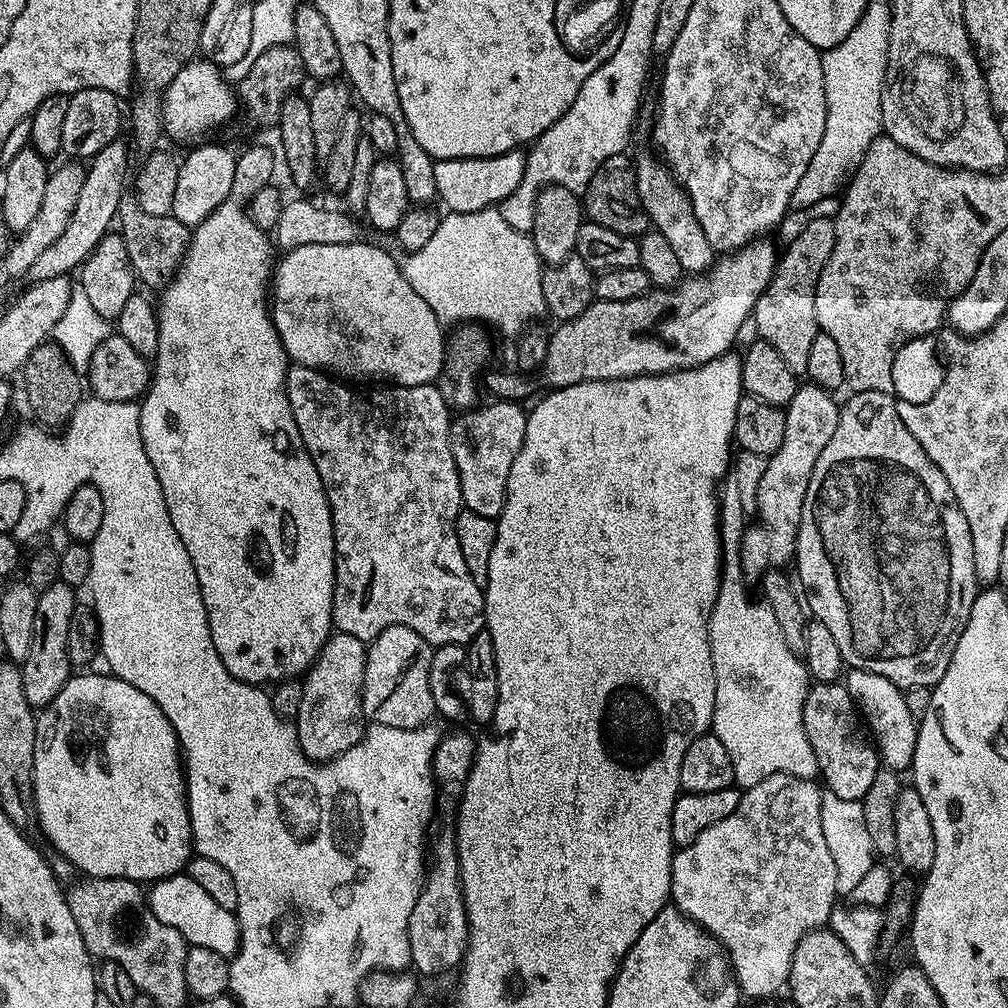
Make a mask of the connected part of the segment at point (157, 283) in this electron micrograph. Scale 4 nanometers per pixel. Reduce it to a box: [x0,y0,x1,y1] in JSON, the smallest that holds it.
[118,198,190,290]

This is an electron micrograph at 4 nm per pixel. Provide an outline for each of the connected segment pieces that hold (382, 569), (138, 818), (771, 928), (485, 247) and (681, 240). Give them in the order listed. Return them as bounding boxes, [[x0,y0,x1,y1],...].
[[286,364,486,646],[34,674,194,882],[671,774,837,1000],[402,207,546,337],[636,159,714,274]]

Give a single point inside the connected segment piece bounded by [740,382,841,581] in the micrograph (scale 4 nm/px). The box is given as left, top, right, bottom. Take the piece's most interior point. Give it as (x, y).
(812, 415)

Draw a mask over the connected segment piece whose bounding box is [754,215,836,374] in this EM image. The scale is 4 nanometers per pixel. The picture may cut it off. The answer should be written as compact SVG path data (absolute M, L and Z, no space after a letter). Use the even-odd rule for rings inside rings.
M831 215L816 216L813 220L808 220L804 224L804 229L793 238L788 244L788 249L779 253L776 269L770 278L770 286L758 298L754 319L756 321L756 335L761 340L770 342L778 354L786 361L786 366L794 370L797 374L807 373L806 361L810 359L810 345L814 343L814 338L821 331L818 326L818 314L814 314L814 294L818 286L818 278L830 258L830 250L834 250L836 241L836 221Z

